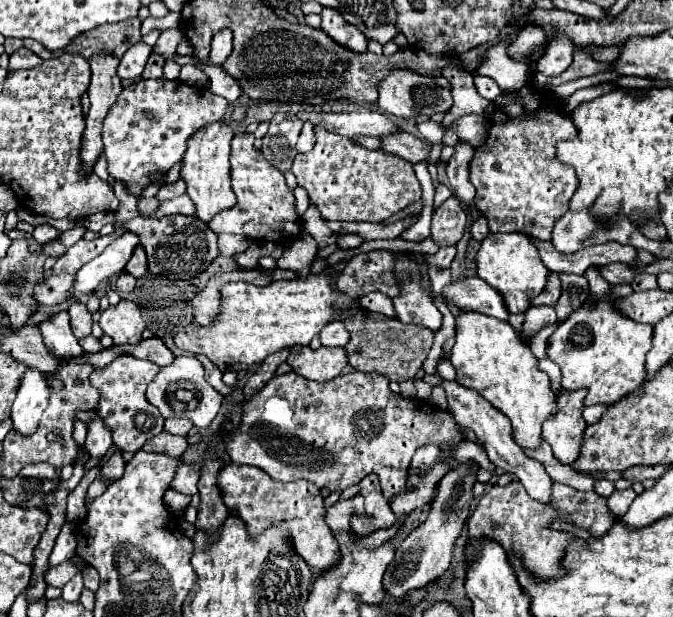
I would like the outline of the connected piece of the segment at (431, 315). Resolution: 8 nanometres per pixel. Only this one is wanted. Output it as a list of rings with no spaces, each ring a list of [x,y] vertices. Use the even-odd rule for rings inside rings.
[[[403,256],[397,258],[397,280],[401,284],[401,296],[393,298],[397,318],[405,324],[417,324],[437,332],[441,328],[441,312],[433,304],[431,292],[421,288],[421,276],[417,274],[417,264]]]

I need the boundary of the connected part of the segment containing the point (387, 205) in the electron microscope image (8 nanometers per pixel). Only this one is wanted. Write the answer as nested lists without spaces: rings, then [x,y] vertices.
[[[313,126],[313,132],[317,138],[313,150],[297,154],[291,170],[295,170],[297,186],[307,190],[309,202],[321,212],[323,220],[383,222],[421,198],[421,184],[415,178],[413,164],[393,154],[367,150],[347,136],[335,138],[323,126]]]

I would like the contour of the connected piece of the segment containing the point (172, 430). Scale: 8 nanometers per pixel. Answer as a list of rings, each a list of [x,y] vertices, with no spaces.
[[[169,418],[169,420],[165,420],[165,432],[169,432],[169,434],[187,436],[191,428],[193,428],[193,422],[187,420],[187,418]]]

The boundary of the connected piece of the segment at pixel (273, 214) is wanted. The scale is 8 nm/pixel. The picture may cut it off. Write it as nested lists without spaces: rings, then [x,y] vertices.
[[[237,134],[231,140],[231,188],[237,196],[237,206],[219,212],[211,220],[209,228],[215,234],[243,234],[255,240],[287,244],[301,232],[299,216],[295,212],[295,196],[287,188],[283,174],[277,172],[259,150],[255,150],[253,134]]]

